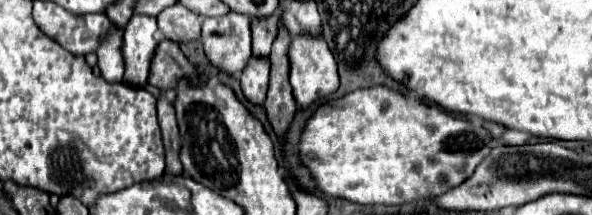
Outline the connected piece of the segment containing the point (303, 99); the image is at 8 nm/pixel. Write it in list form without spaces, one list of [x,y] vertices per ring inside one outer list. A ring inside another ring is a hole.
[[[300,36],[300,38],[292,40],[292,46],[290,46],[290,84],[294,90],[294,100],[304,110],[310,104],[314,104],[318,98],[330,96],[338,90],[340,80],[338,80],[336,62],[334,62],[332,52],[328,50],[328,46],[322,38],[314,40],[308,36]]]

